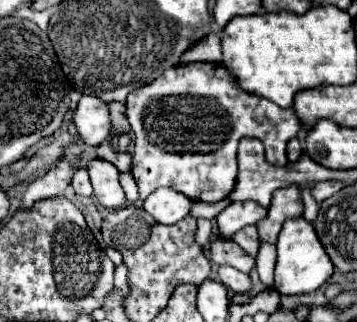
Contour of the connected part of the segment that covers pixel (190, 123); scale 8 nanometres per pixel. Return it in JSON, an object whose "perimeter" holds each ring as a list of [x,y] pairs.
{"perimeter":[[[188,63],[164,71],[150,85],[138,87],[126,99],[126,117],[136,133],[136,149],[132,161],[132,175],[144,201],[158,187],[172,187],[192,201],[222,201],[234,189],[238,163],[238,143],[244,137],[256,137],[264,143],[266,161],[272,165],[286,165],[286,143],[296,137],[300,121],[294,109],[282,109],[270,99],[262,99],[240,87],[234,75],[222,63]]]}

